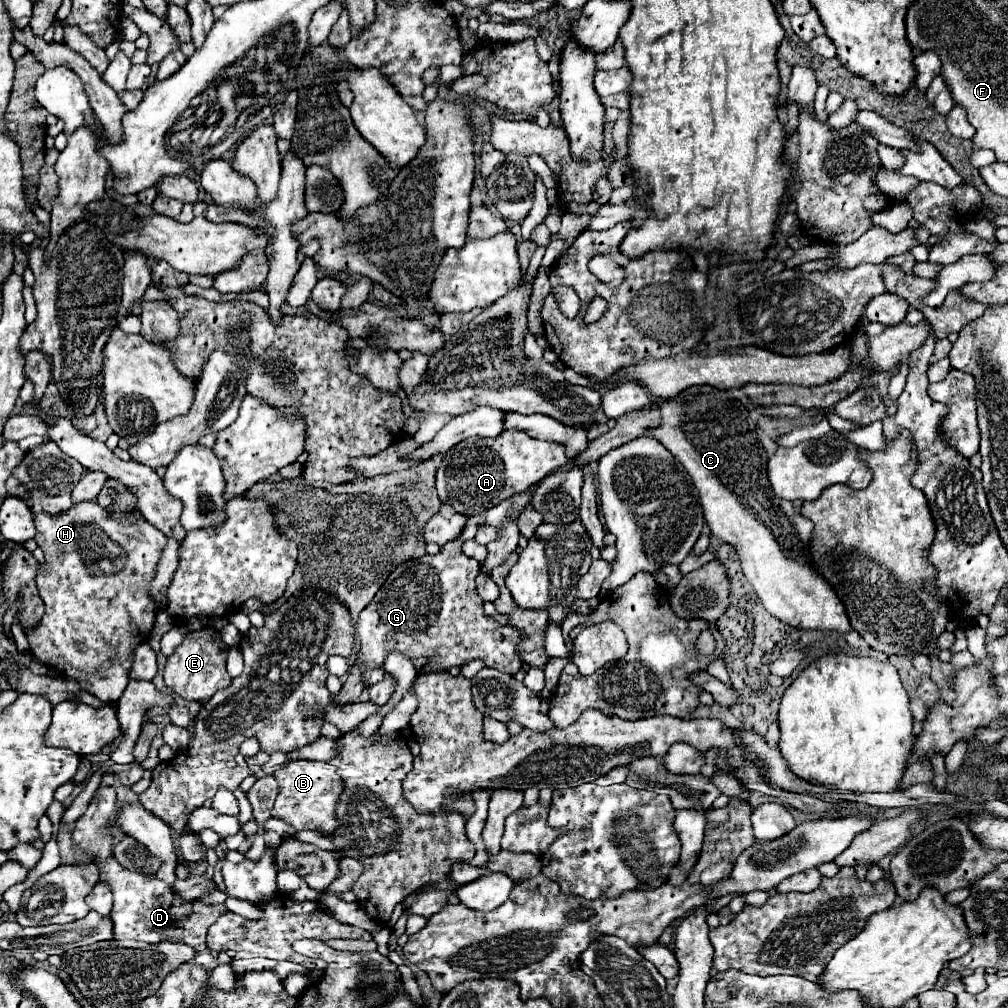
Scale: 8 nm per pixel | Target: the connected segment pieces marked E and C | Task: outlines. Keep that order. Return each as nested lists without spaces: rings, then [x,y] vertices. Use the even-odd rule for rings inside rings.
[[[203,628],[197,632],[187,632],[183,642],[167,658],[167,666],[163,670],[165,686],[169,686],[175,694],[179,694],[185,700],[209,700],[217,690],[223,690],[231,684],[231,676],[225,670],[227,652],[229,646],[221,640],[221,634],[217,630]]]
[[[623,382],[623,384],[619,384],[617,388],[613,388],[613,390],[607,390],[607,392],[603,392],[603,412],[605,412],[605,416],[607,418],[621,418],[623,414],[627,414],[627,412],[633,412],[633,410],[641,410],[641,408],[645,408],[645,406],[651,406],[651,404],[655,404],[661,412],[663,412],[663,418],[661,418],[661,424],[657,426],[657,428],[653,428],[653,430],[649,430],[647,432],[647,436],[653,436],[653,438],[657,438],[681,464],[683,464],[683,468],[687,470],[687,474],[691,476],[691,482],[693,482],[693,486],[699,490],[699,502],[701,502],[701,508],[703,508],[703,516],[705,516],[705,522],[707,522],[707,526],[711,528],[711,532],[713,532],[713,536],[717,536],[719,540],[723,540],[723,542],[729,542],[735,550],[737,550],[737,554],[739,554],[739,560],[741,560],[741,568],[743,568],[743,574],[745,574],[745,578],[751,582],[751,586],[755,588],[755,592],[757,592],[757,596],[761,598],[761,602],[763,602],[763,606],[765,606],[765,610],[769,612],[769,614],[773,614],[777,620],[781,620],[781,622],[785,622],[785,624],[789,624],[789,626],[795,626],[795,628],[811,628],[811,630],[815,630],[815,628],[821,628],[821,630],[837,630],[837,632],[847,632],[847,630],[851,630],[851,624],[849,624],[849,618],[847,618],[847,614],[845,614],[845,608],[843,608],[843,604],[841,604],[841,600],[835,596],[835,592],[831,590],[831,586],[807,564],[807,544],[809,544],[809,536],[811,536],[811,522],[807,520],[807,518],[803,518],[801,514],[799,514],[799,510],[795,510],[793,506],[791,506],[791,502],[787,502],[787,500],[779,500],[773,492],[771,492],[771,486],[767,486],[767,454],[765,454],[765,450],[763,450],[763,446],[761,446],[761,442],[759,442],[759,438],[757,438],[757,432],[755,432],[755,422],[749,418],[749,410],[737,400],[737,398],[733,398],[731,396],[731,392],[729,390],[717,390],[717,388],[709,388],[707,392],[699,392],[699,394],[689,394],[689,392],[681,392],[681,394],[677,394],[677,396],[673,396],[673,398],[667,398],[667,400],[661,400],[661,402],[653,402],[653,400],[649,400],[649,396],[647,396],[647,390],[643,388],[643,386],[639,386],[639,384],[635,384],[635,382]]]

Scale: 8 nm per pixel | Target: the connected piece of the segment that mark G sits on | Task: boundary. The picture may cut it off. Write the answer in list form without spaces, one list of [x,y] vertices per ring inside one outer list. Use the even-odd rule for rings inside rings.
[[[529,488],[513,494],[509,500],[503,500],[487,512],[469,518],[461,536],[441,546],[439,554],[425,554],[423,558],[403,562],[389,574],[375,598],[357,618],[361,648],[357,652],[355,666],[351,666],[347,674],[347,682],[335,696],[335,700],[339,700],[337,706],[353,702],[363,692],[363,674],[381,668],[391,652],[405,654],[413,662],[417,674],[447,672],[449,668],[465,666],[471,660],[481,660],[485,666],[511,676],[521,670],[523,660],[517,648],[525,636],[517,628],[497,624],[495,618],[483,612],[483,600],[475,590],[475,578],[481,572],[481,564],[473,558],[465,558],[461,544],[465,538],[473,538],[483,526],[501,528],[503,524],[517,520],[531,502],[531,496]]]

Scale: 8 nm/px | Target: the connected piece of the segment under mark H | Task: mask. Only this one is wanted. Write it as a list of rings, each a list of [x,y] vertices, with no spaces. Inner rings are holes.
[[[79,502],[61,514],[35,514],[35,542],[45,554],[45,562],[37,566],[37,588],[45,602],[45,614],[39,626],[27,632],[31,652],[45,664],[59,670],[63,676],[87,684],[87,692],[103,702],[117,700],[129,682],[129,666],[109,666],[121,662],[129,664],[131,652],[147,640],[155,622],[155,604],[147,594],[159,554],[167,544],[167,536],[151,526],[147,520],[133,524],[111,516],[95,502]]]

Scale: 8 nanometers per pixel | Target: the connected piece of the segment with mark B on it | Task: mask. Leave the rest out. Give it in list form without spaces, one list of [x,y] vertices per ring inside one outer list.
[[[293,760],[275,772],[275,780],[279,784],[279,794],[271,810],[273,818],[283,818],[297,830],[319,830],[323,834],[331,834],[337,828],[333,810],[335,800],[343,790],[343,782],[339,780],[333,764],[319,760]]]

